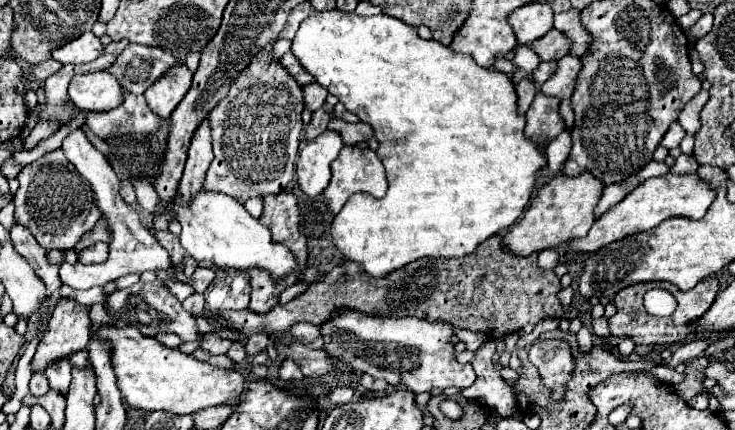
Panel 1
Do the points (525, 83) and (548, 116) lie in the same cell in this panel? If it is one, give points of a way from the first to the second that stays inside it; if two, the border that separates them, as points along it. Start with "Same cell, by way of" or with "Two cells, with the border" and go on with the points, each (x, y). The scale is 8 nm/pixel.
Two cells, with the border (525, 115), (525, 113), (528, 111), (528, 108), (530, 107), (530, 104), (534, 101), (535, 95), (537, 93)

